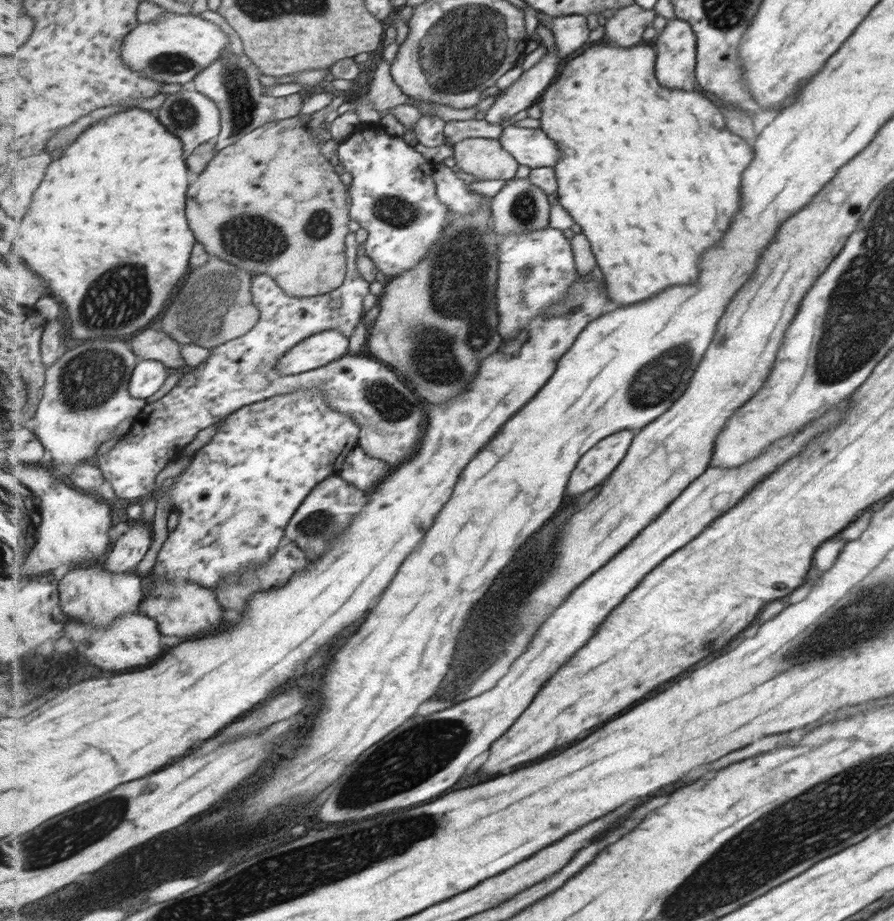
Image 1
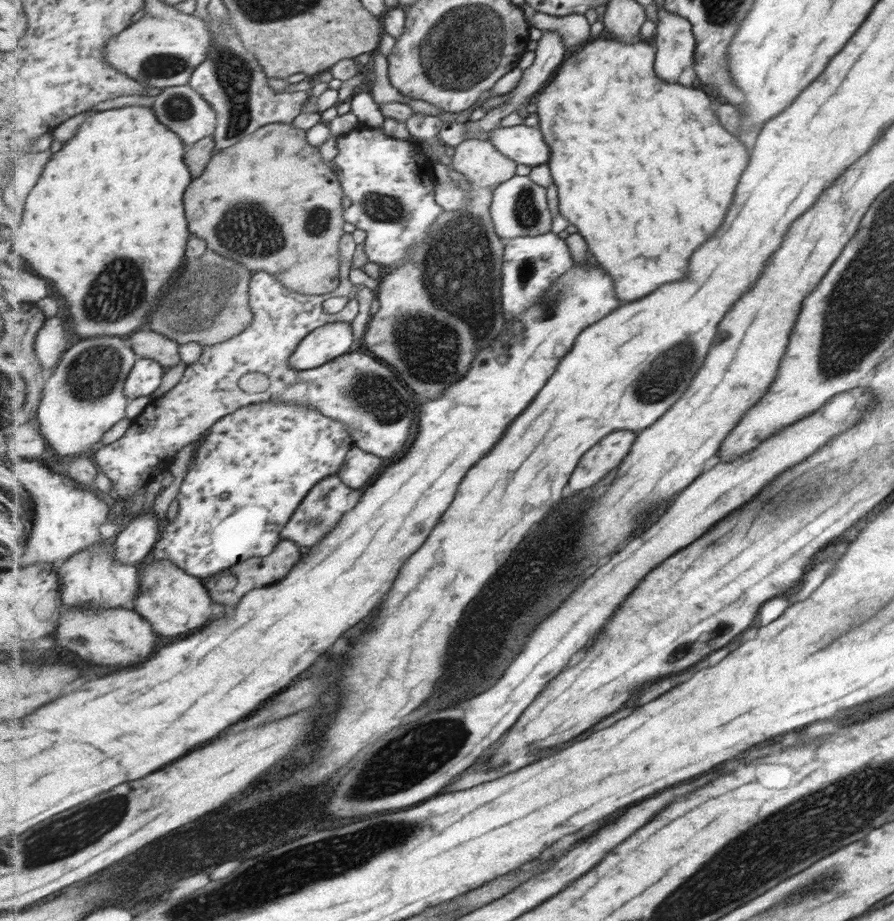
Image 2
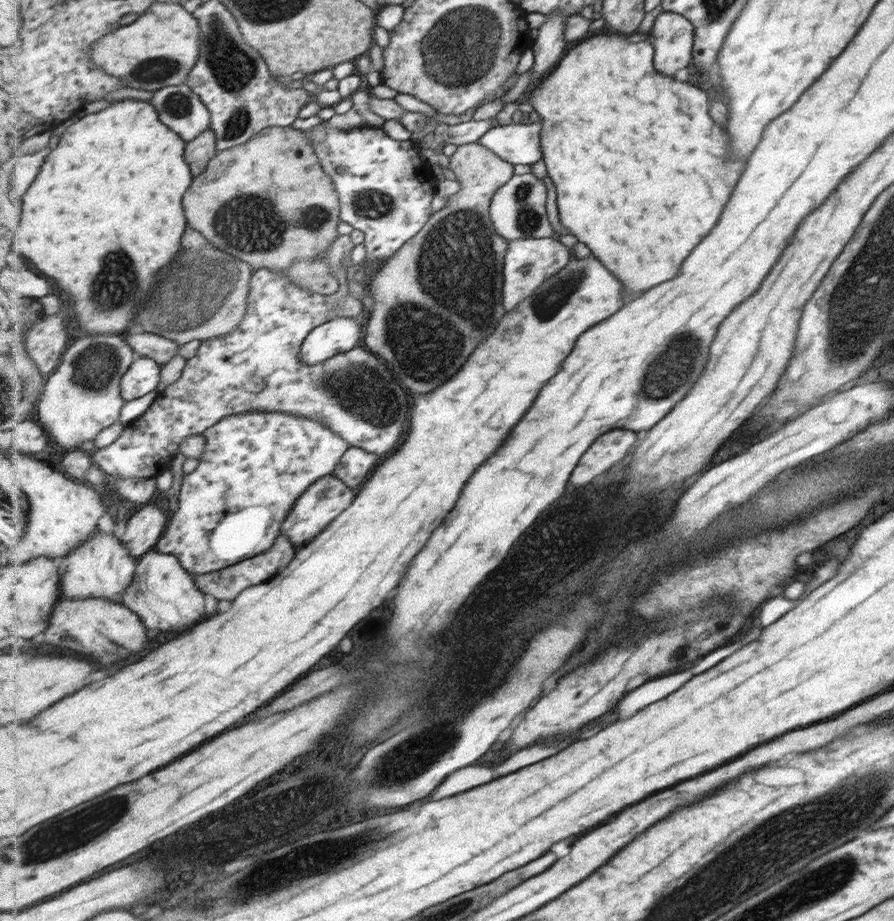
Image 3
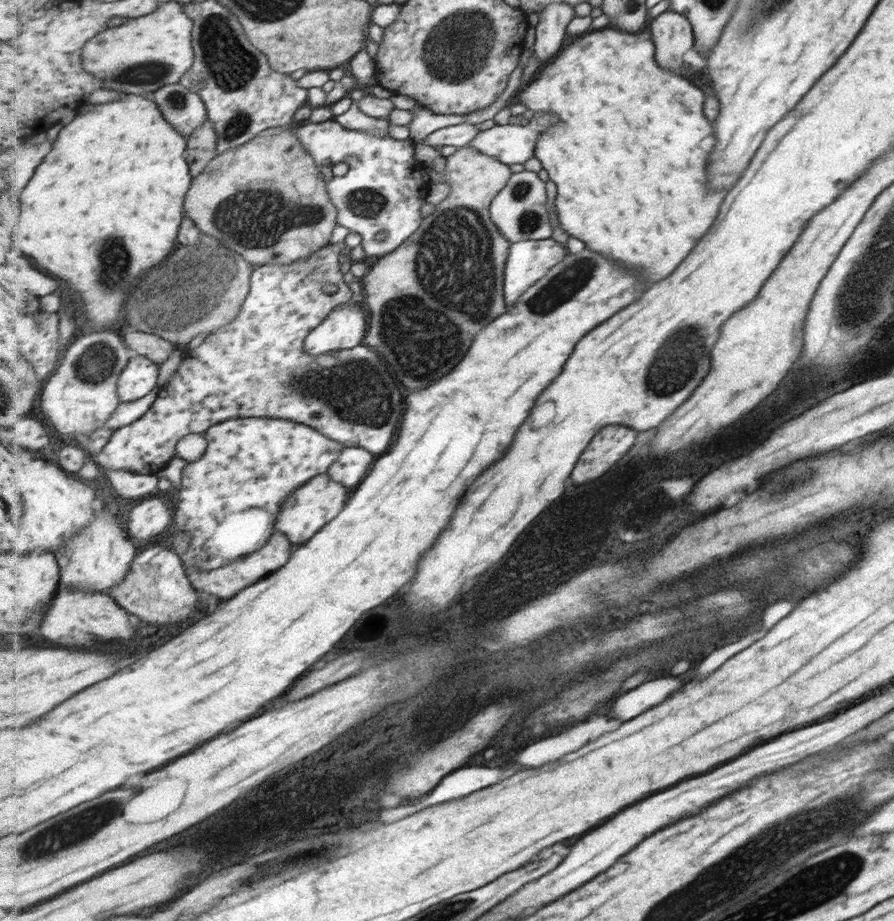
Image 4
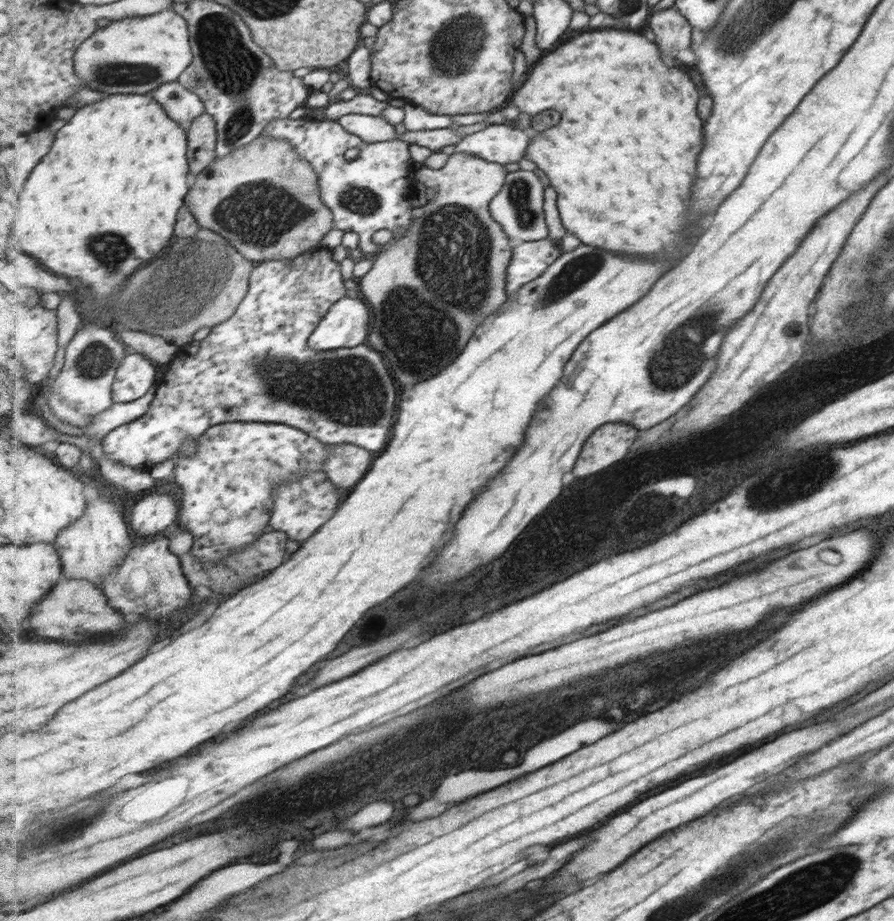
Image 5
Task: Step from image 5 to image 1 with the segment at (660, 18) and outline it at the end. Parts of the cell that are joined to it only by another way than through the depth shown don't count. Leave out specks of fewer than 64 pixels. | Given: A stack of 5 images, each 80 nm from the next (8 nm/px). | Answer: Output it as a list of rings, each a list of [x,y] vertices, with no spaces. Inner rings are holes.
[[[668,19],[666,27],[656,38],[659,49],[656,76],[667,88],[681,89],[683,82],[695,70],[696,38],[688,22]]]

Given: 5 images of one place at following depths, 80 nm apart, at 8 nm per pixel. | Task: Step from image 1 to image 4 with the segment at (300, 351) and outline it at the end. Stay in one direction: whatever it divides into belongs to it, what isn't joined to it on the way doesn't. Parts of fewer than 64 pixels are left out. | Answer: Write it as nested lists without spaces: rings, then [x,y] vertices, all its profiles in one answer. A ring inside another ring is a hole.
[[[342,304],[311,331],[306,351],[313,356],[327,355],[361,345],[367,334],[367,314],[361,307]]]

